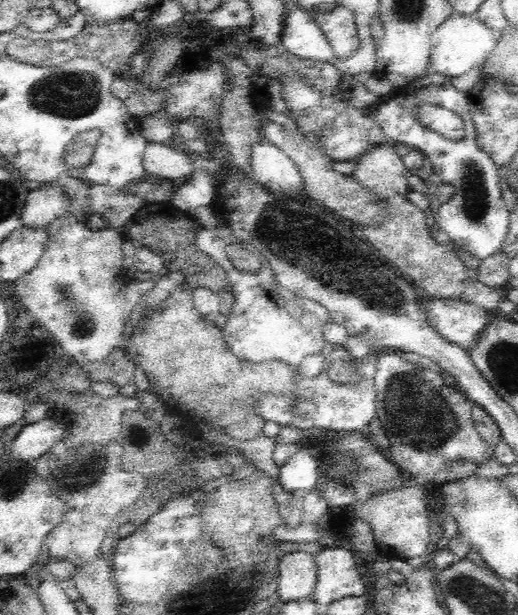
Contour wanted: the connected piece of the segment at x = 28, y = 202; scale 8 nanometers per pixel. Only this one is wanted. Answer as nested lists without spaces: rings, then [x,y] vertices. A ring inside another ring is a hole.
[[[60,187],[35,188],[26,195],[20,222],[25,227],[41,229],[67,212],[71,214],[70,199]]]

